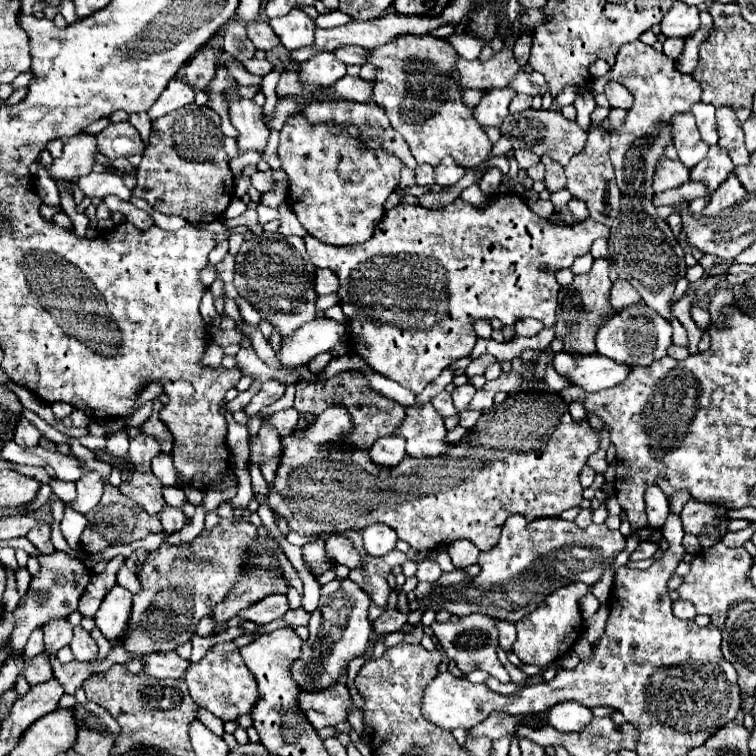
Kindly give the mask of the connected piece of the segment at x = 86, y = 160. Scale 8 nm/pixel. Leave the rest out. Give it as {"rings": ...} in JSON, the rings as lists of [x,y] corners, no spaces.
{"rings":[[[76,134],[64,142],[64,152],[52,162],[50,174],[70,180],[74,176],[86,176],[92,172],[98,154],[96,138],[90,134]]]}

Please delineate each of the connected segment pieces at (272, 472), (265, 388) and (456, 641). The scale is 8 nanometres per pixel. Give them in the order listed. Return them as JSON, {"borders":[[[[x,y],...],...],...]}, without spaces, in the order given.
{"borders":[[[[273,458],[261,466],[262,475],[270,487],[273,486],[279,462],[280,458]]],[[[268,380],[268,382],[264,382],[262,388],[258,390],[258,394],[248,402],[248,406],[244,408],[244,412],[246,412],[248,416],[258,414],[262,408],[274,404],[274,402],[284,394],[284,390],[286,390],[286,386],[280,384],[280,382],[276,382],[276,380]]],[[[464,616],[456,622],[432,622],[432,632],[438,638],[438,644],[442,648],[442,652],[446,654],[448,660],[456,662],[458,670],[462,674],[472,672],[472,668],[478,670],[486,670],[490,676],[498,678],[502,684],[510,682],[510,676],[506,672],[506,668],[500,664],[498,656],[496,656],[496,646],[498,646],[498,630],[494,626],[494,620],[488,616]]]]}

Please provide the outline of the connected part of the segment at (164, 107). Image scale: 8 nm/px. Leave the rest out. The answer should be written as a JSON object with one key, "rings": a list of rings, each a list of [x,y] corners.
{"rings":[[[180,78],[170,80],[168,88],[160,94],[160,98],[154,102],[154,106],[148,110],[150,120],[156,120],[164,114],[170,114],[172,110],[184,108],[188,104],[194,102],[194,90],[188,88],[188,84],[184,84]]]}

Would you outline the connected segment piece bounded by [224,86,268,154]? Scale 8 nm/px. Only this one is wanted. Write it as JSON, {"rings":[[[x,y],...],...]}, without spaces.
{"rings":[[[238,86],[226,88],[224,98],[230,104],[230,120],[232,126],[238,130],[236,142],[240,154],[248,150],[256,150],[262,154],[264,146],[268,144],[268,128],[264,128],[264,122],[260,122],[262,106],[254,104],[254,100],[240,100],[236,94]]]}

